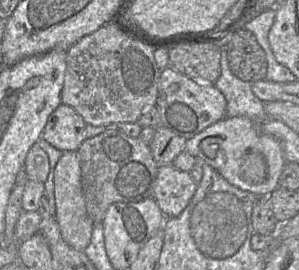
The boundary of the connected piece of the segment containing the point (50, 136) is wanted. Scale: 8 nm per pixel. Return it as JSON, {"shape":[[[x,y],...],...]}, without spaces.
{"shape":[[[61,103],[49,116],[41,137],[61,151],[77,151],[85,137],[86,122],[71,106]]]}

